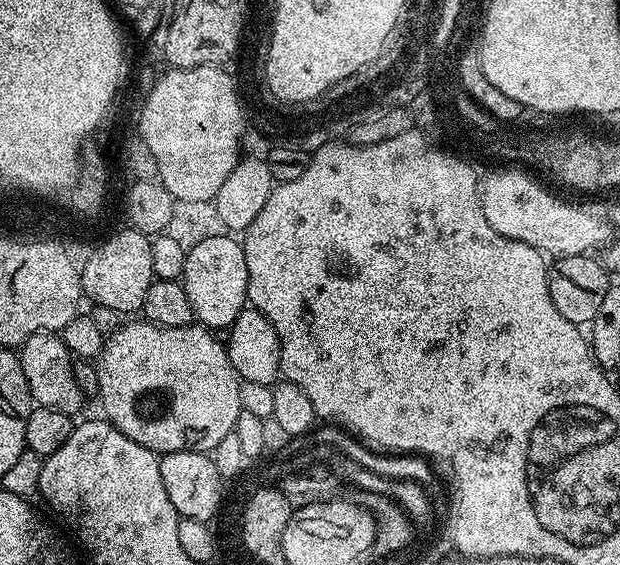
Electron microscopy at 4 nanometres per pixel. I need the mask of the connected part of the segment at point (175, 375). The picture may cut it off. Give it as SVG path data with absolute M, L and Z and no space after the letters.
M127 321L121 329L109 335L96 359L96 398L102 401L105 421L124 432L128 440L144 444L144 448L159 456L177 450L213 452L224 436L234 433L237 417L243 410L240 404L242 382L232 368L232 360L228 360L225 345L218 343L213 333L201 324L164 328L154 322L137 321Z

